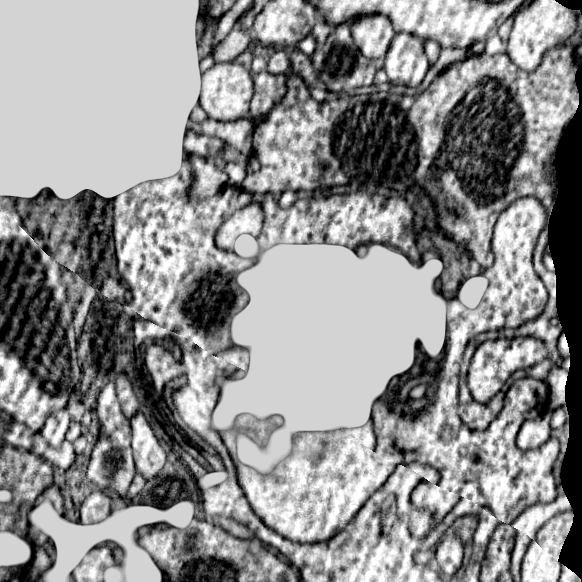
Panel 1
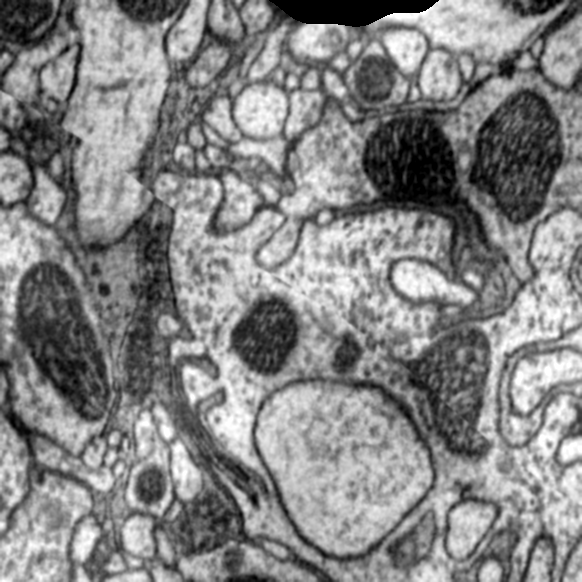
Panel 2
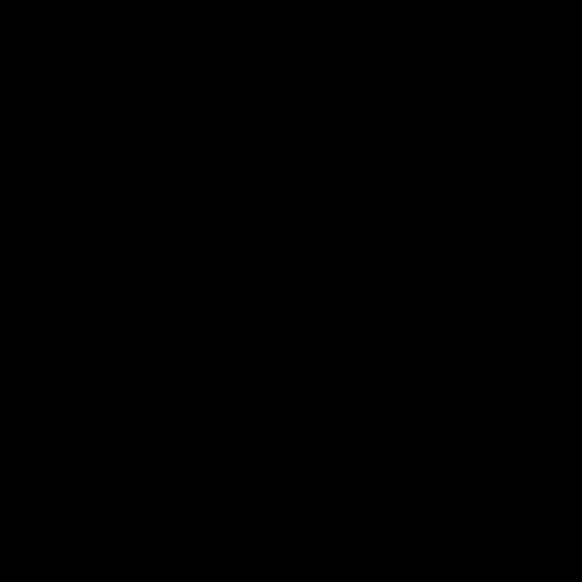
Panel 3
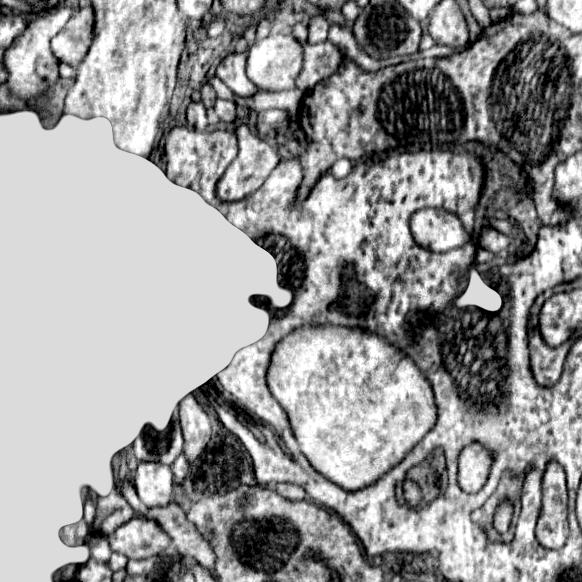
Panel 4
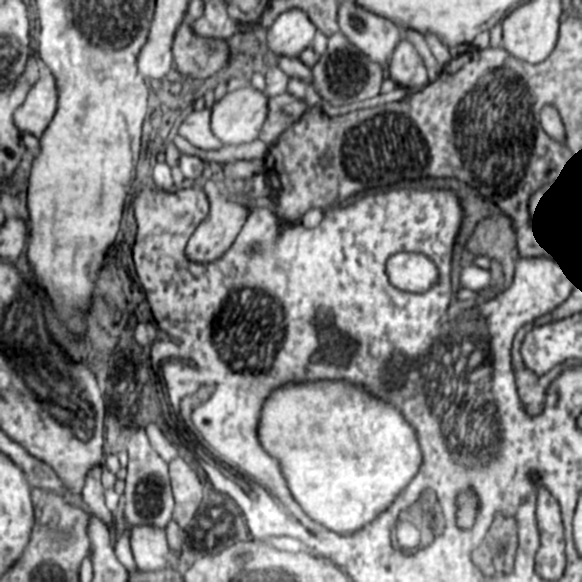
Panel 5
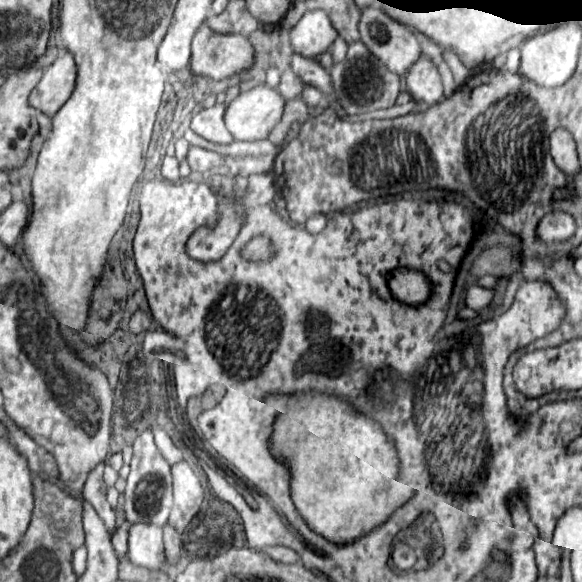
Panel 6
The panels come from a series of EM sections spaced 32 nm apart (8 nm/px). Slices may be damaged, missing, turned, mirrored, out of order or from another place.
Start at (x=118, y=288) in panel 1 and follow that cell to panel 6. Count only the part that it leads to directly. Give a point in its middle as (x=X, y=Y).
(x=139, y=323)

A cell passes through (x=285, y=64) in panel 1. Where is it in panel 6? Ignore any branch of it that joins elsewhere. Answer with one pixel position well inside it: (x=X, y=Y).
(x=291, y=87)

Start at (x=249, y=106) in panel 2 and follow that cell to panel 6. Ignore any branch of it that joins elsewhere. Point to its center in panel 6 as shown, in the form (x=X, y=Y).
(x=254, y=114)

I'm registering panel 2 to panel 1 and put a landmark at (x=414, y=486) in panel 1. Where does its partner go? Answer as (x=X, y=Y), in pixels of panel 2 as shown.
(x=453, y=502)

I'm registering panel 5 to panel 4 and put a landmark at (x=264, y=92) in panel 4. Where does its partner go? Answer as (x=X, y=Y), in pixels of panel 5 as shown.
(x=229, y=147)

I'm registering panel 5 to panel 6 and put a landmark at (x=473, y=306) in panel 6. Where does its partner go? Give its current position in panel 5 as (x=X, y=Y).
(x=476, y=286)

